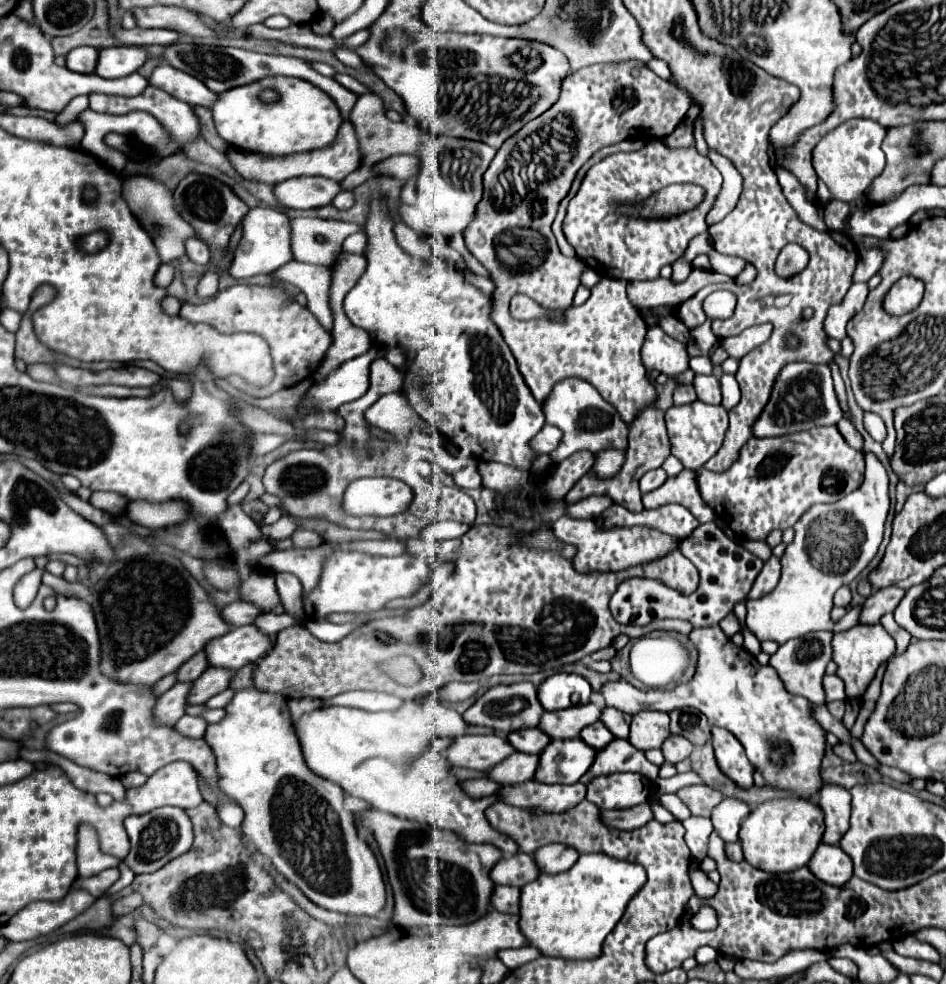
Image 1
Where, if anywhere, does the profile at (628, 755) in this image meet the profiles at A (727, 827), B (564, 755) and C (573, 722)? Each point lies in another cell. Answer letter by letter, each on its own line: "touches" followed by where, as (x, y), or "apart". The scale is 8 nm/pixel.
A: apart
B: touches (589, 767)
C: apart

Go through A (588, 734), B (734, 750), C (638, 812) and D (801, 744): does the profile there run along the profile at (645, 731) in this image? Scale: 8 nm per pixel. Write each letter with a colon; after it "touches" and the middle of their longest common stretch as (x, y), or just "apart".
A: apart
B: apart
C: apart
D: touches (651, 709)

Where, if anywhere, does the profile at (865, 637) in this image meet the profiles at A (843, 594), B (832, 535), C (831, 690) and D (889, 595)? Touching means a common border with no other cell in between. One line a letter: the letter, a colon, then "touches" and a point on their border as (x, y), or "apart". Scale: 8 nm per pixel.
A: apart
B: touches (845, 629)
C: touches (843, 684)
D: touches (868, 625)

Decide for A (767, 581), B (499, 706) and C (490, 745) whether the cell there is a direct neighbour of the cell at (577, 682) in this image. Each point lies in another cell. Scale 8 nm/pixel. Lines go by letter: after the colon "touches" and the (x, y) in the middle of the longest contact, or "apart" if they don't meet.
A: apart
B: touches (539, 700)
C: apart

